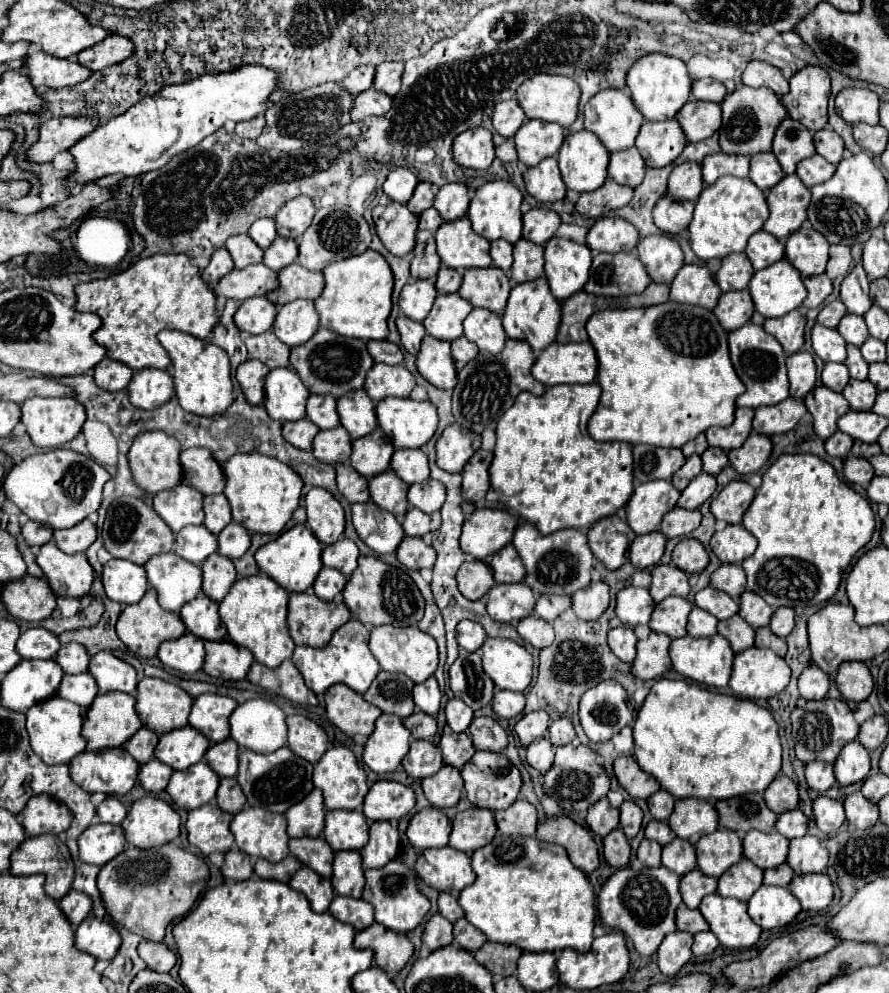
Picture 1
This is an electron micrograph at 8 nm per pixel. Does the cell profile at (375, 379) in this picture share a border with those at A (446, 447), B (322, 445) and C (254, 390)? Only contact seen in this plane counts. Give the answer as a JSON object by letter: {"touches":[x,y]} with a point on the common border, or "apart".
{"A":"apart","B":"apart","C":"apart"}

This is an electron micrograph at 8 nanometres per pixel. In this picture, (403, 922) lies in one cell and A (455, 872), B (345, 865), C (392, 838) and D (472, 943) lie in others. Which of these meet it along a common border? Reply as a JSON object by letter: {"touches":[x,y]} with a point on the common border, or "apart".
{"A":{"touches":[417,874]},"B":{"touches":[365,883]},"C":{"touches":[381,866]},"D":"apart"}

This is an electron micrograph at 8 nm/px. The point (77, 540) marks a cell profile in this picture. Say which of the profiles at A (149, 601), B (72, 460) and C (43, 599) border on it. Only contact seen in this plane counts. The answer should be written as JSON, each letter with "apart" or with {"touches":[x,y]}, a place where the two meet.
{"A":"apart","B":{"touches":[70,526]},"C":"apart"}

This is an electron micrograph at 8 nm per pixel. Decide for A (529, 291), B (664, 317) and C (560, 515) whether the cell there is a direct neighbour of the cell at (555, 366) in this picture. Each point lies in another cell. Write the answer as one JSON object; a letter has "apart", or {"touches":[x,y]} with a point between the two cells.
{"A":{"touches":[546,347]},"B":{"touches":[596,358]},"C":{"touches":[572,383]}}

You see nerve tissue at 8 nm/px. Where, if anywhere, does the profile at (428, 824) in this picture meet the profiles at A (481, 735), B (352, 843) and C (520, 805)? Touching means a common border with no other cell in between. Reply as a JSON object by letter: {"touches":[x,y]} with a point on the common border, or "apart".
{"A":"apart","B":"apart","C":"apart"}

